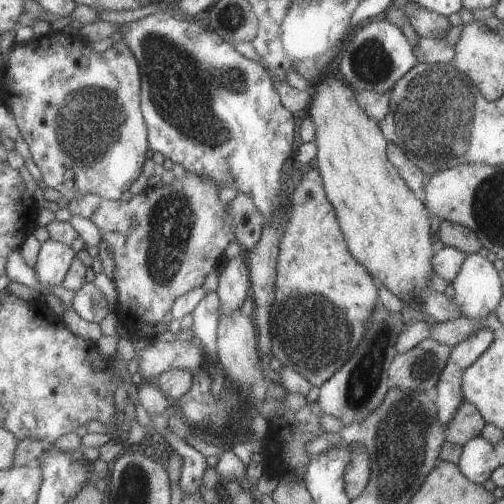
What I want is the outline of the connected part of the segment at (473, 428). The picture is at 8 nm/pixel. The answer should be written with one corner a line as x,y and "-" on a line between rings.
468,401
458,406
454,418
445,427
446,442
455,442
457,445
464,445
474,437
480,437
482,428
486,426
486,420
478,412
478,408

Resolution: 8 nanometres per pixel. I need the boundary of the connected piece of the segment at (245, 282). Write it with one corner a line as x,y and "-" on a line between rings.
244,253
228,259
228,265
220,274
217,294
220,301
219,316
240,310
248,296
252,295

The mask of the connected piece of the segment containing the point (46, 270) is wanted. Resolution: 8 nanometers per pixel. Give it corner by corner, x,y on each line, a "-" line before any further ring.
48,240
40,245
35,274
39,280
48,286
58,286
64,280
71,262
75,258
72,246

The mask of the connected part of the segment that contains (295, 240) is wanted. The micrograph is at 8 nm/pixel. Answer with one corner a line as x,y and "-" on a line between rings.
311,168
302,174
300,184
291,194
292,212
279,246
277,260
276,304
270,306
272,355
283,366
299,372
310,384
322,386
362,342
370,314
378,303
378,287
372,274
350,254
334,206
324,192
322,175

